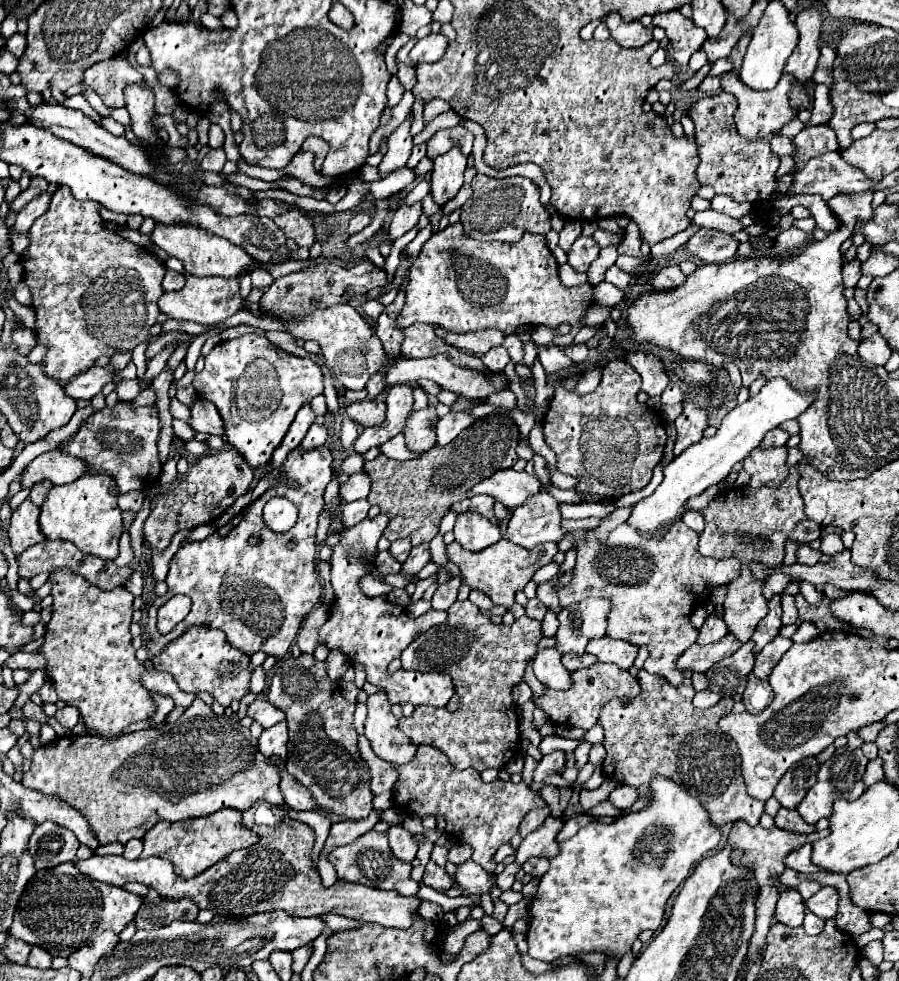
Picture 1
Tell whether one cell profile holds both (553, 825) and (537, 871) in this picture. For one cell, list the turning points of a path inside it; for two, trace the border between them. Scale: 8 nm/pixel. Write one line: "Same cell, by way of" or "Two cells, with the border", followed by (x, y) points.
Two cells, with the border (522, 865), (524, 864), (524, 862), (527, 862), (530, 858), (533, 857), (546, 857), (549, 859)

